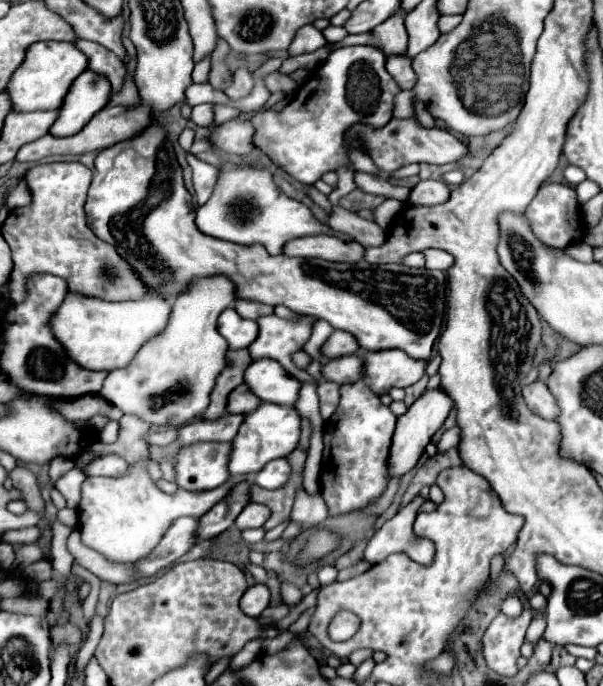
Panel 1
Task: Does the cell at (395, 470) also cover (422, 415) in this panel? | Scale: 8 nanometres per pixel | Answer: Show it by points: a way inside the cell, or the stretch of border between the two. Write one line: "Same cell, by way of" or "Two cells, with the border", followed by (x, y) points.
Same cell, by way of (413, 443)

